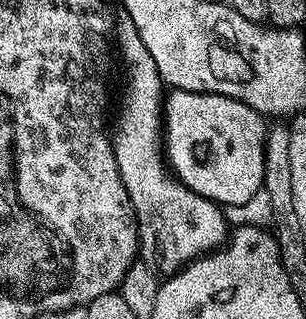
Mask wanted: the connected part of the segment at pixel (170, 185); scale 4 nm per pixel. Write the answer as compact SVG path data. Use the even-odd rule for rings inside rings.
M121 16L115 22L114 25L114 41L120 44L120 53L124 56L124 73L128 76L128 82L124 85L124 98L120 101L120 114L116 117L116 133L111 134L112 138L112 150L116 156L116 162L118 163L118 171L122 175L122 183L126 183L126 195L130 195L130 203L134 207L136 212L136 228L138 230L138 257L139 260L144 261L151 269L156 270L157 274L160 275L171 275L178 272L180 269L183 269L185 265L190 264L192 261L196 260L198 257L204 256L206 253L212 252L214 249L219 249L225 241L228 240L230 236L230 224L224 218L225 210L221 206L217 205L215 201L206 199L202 195L198 195L194 191L190 191L184 186L183 183L177 181L175 176L166 168L165 162L162 160L162 153L160 153L156 148L161 148L162 145L162 110L166 100L166 86L164 81L158 75L158 67L154 65L154 58L150 55L150 51L146 51L146 43L142 43L142 35L138 35L138 31L134 27L134 23L127 16Z

